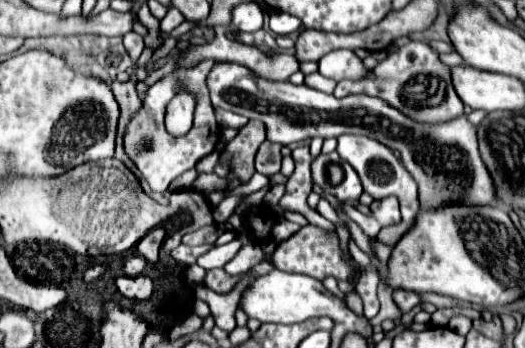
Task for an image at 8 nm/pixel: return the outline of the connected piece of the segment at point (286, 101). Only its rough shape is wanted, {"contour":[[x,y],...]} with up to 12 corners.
{"contour":[[213,64],[213,106],[271,142],[365,134],[419,186],[423,210],[497,206],[465,116],[437,126],[379,98],[335,98]]}

